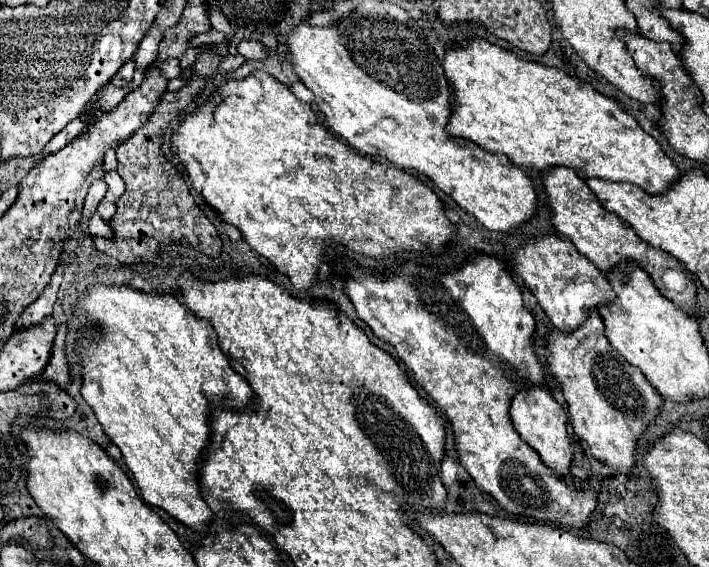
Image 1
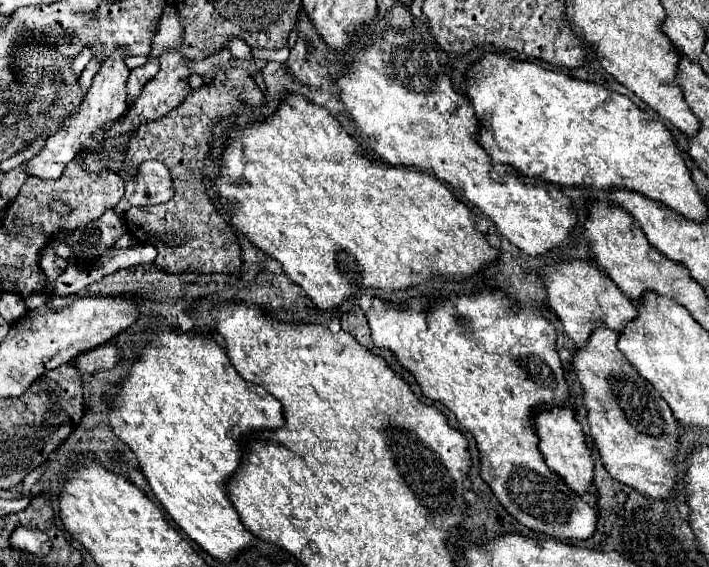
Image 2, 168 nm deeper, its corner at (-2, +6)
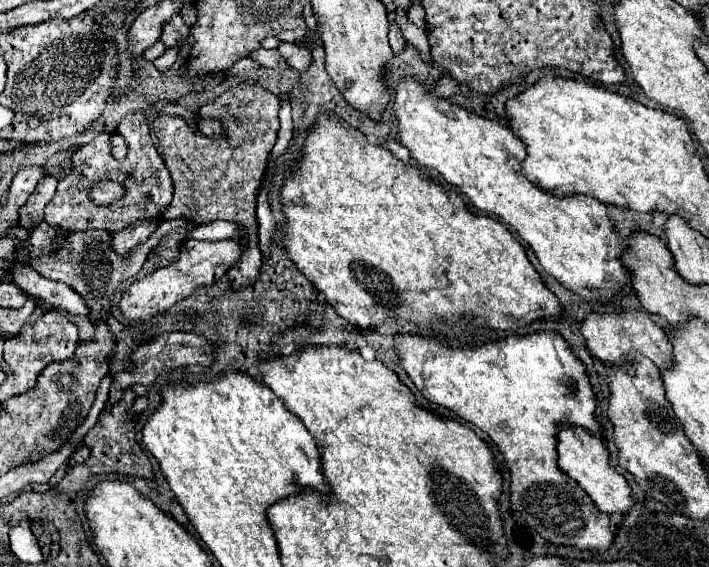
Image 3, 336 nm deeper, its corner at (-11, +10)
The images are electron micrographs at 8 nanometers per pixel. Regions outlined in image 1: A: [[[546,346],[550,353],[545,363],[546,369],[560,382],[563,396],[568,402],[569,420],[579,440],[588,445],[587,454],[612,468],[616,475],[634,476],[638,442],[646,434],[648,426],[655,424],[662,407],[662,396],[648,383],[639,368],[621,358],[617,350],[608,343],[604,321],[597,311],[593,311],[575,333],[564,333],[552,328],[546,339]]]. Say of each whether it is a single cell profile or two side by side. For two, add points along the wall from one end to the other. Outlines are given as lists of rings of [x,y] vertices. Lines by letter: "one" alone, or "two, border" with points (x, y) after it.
A: one

